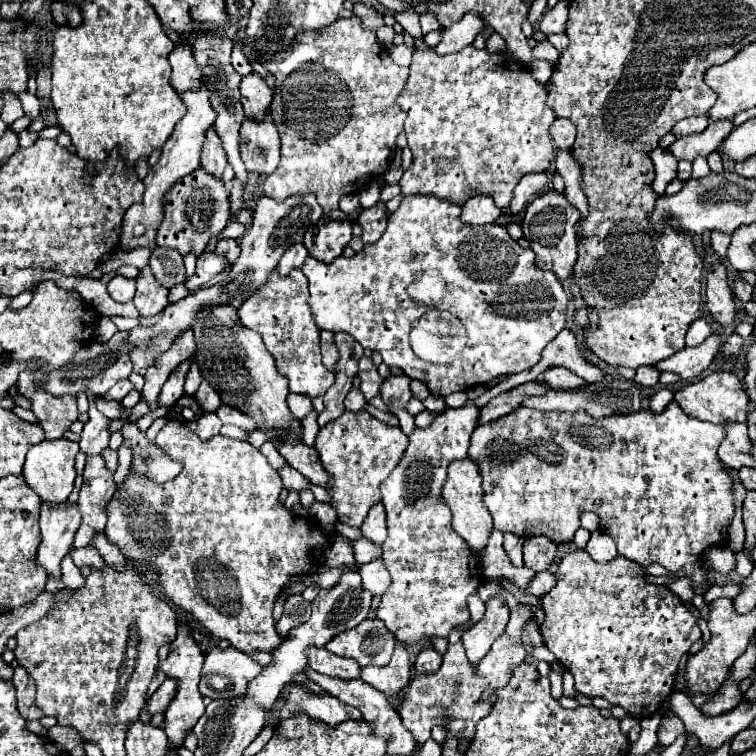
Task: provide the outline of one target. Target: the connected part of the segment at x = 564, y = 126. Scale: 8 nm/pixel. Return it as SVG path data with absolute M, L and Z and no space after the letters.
M555 119L553 125L549 127L549 133L551 133L555 147L571 149L571 145L575 141L575 125L571 119Z

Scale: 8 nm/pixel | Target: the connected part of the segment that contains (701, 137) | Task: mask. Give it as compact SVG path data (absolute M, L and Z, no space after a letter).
M721 121L719 123L711 123L709 127L697 135L687 135L687 137L679 137L669 151L681 161L681 159L689 159L693 161L695 157L707 157L709 153L717 151L721 147L721 141L727 139L727 135L735 129L733 121Z

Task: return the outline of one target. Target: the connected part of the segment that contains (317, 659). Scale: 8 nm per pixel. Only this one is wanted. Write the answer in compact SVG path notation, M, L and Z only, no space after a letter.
M315 649L307 651L309 667L315 669L321 675L339 677L339 679L357 679L359 677L359 665L353 659L339 657L335 653L329 653L327 649Z

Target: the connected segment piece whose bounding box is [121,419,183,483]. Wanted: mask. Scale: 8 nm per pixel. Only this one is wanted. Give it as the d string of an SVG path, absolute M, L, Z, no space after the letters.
M125 419L123 427L123 441L133 449L133 461L131 469L139 475L145 475L153 483L167 483L179 475L183 465L175 459L171 459L163 449L155 447L155 441L149 441L145 431L139 431L139 427Z

